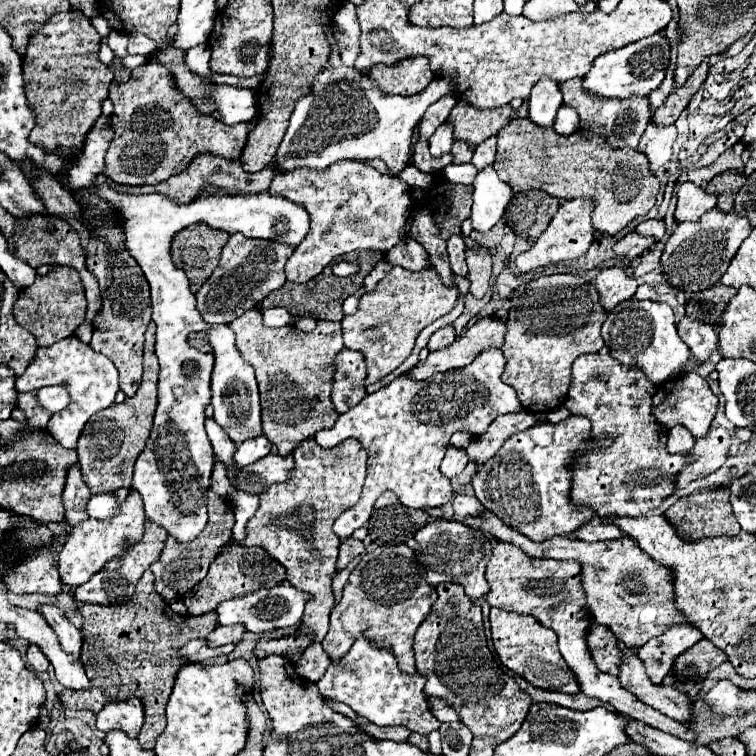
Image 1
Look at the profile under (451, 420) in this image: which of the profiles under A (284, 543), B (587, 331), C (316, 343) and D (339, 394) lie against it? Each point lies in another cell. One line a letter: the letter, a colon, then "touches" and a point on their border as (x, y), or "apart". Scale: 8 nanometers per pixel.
A: touches (363, 481)
B: touches (507, 383)
C: touches (320, 430)
D: touches (352, 406)

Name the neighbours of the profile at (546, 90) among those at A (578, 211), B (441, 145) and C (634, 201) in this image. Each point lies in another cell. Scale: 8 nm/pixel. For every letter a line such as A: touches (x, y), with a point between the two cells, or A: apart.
A: apart
B: apart
C: touches (536, 124)

